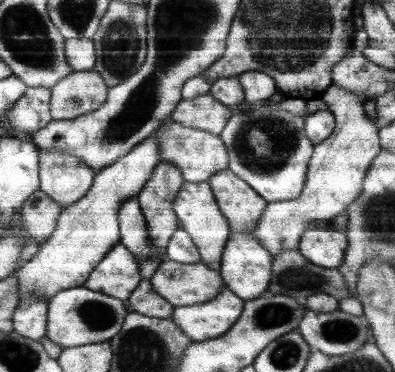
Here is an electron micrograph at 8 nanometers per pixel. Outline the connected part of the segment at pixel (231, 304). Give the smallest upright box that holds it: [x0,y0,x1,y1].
[171,287,246,341]

